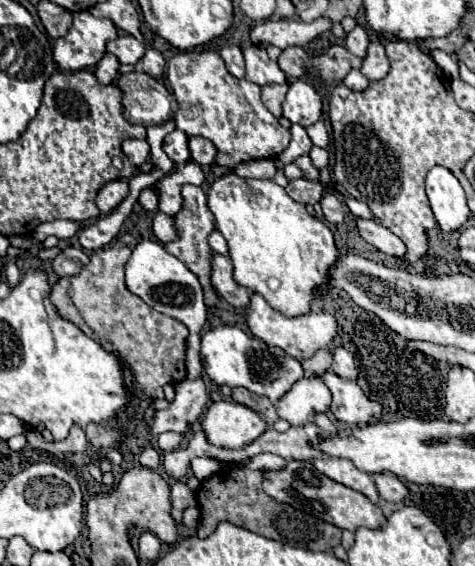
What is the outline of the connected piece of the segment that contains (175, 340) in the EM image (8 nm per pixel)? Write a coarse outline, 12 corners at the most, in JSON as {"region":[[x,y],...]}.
{"region":[[137,238],[69,276],[69,298],[139,398],[185,380],[189,330],[125,288]]}

